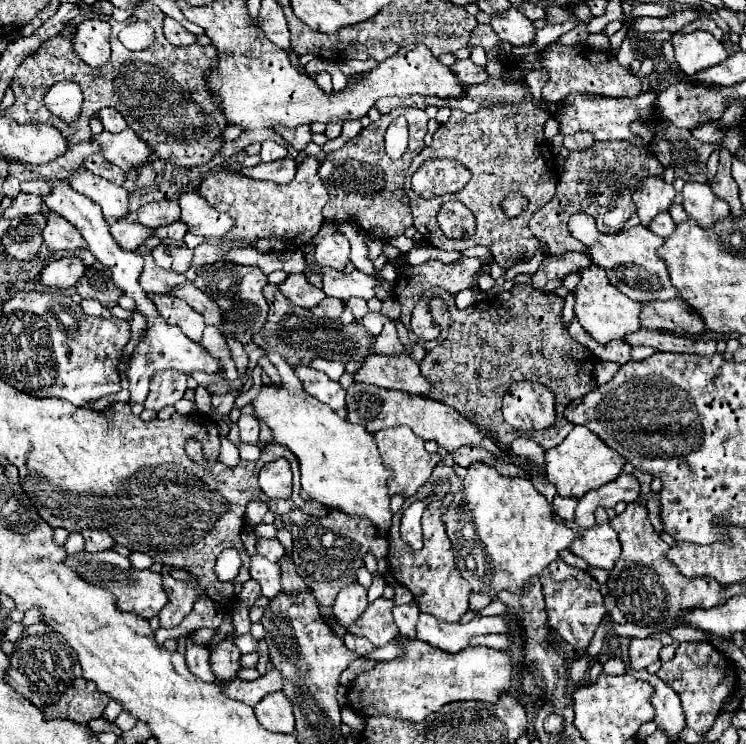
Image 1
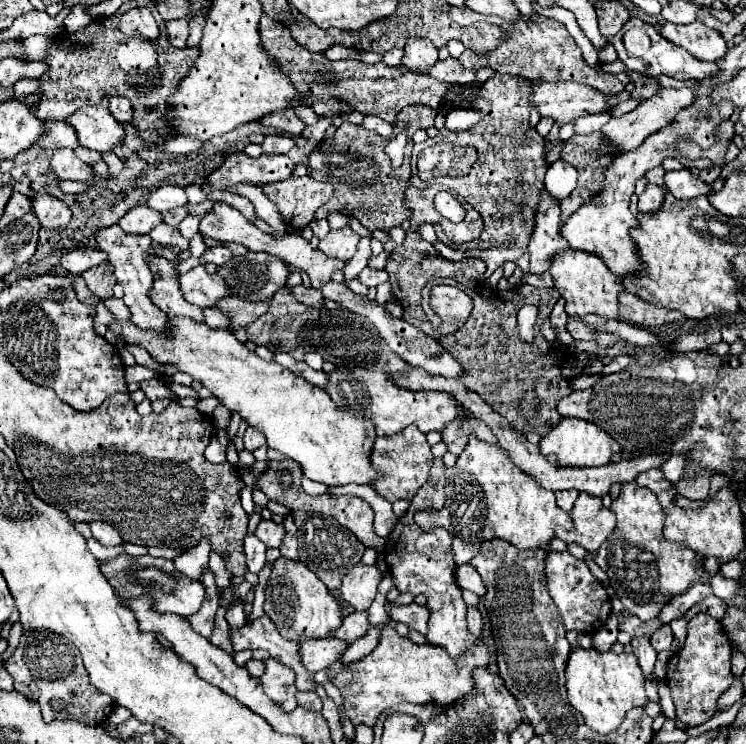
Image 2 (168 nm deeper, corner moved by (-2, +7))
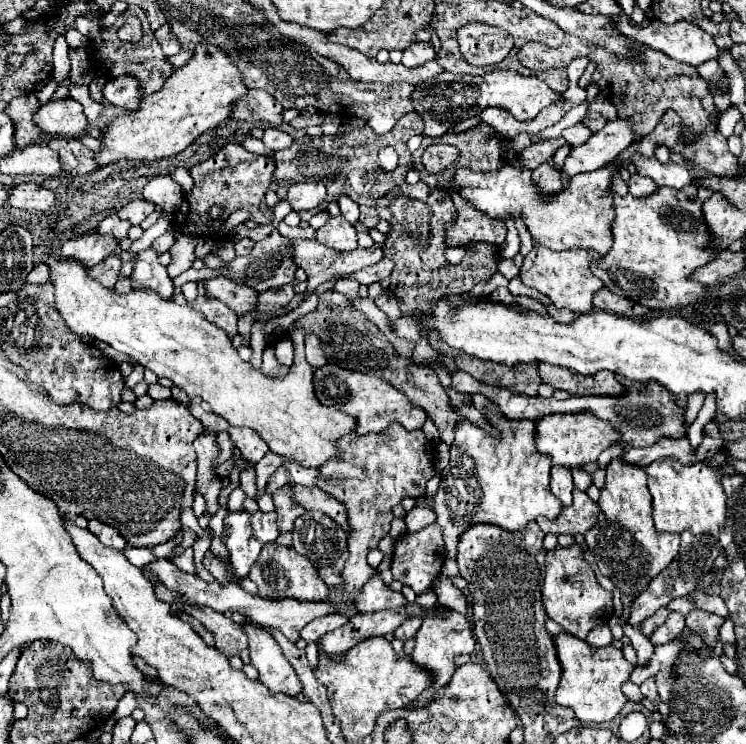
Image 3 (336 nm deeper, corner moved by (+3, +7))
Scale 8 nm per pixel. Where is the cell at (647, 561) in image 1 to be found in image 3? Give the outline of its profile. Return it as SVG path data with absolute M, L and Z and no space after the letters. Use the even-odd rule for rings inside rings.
M620 457L612 459L606 467L606 485L600 489L600 515L592 529L586 531L588 549L596 557L596 565L602 575L614 579L614 583L624 591L644 589L660 569L668 567L678 553L680 535L678 533L658 533L652 521L652 499L646 487L646 471L638 465L630 465Z

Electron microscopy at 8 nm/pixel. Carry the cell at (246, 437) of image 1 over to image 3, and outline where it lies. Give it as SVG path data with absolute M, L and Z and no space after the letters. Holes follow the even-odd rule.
M230 427L228 433L230 433L234 445L240 449L242 459L246 459L250 463L258 463L268 453L268 445L264 445L264 441L260 441L260 437L256 437L256 433L252 433L252 429Z

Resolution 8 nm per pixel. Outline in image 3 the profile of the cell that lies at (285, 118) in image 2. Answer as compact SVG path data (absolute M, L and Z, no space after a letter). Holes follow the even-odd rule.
M248 89L248 93L232 103L232 119L238 121L266 121L274 127L282 125L282 105L262 89Z

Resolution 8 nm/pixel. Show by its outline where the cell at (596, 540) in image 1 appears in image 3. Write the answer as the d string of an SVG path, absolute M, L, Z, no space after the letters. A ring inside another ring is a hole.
M574 489L574 503L570 507L562 507L560 515L554 521L538 517L536 523L544 533L578 535L578 533L586 533L586 529L596 523L598 513L600 513L598 505L584 491Z

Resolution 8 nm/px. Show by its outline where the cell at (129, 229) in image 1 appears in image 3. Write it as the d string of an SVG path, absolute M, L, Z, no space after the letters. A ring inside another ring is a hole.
M136 199L136 201L130 201L128 205L124 205L118 211L118 217L130 221L132 225L140 225L154 211L156 211L156 205L154 203L150 203L146 199Z

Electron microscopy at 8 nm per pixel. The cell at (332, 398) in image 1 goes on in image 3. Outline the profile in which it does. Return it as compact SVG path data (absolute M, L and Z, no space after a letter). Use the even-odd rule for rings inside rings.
M266 345L264 349L264 357L262 357L262 373L266 377L284 377L288 373L288 367L280 365L274 357L274 347Z

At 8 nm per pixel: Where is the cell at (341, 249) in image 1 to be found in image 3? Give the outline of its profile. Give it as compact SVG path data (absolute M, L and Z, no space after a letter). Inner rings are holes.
M330 217L318 231L316 231L316 241L326 245L326 247L332 247L332 249L338 249L338 251L350 251L350 249L356 249L358 243L356 243L356 229L342 217Z

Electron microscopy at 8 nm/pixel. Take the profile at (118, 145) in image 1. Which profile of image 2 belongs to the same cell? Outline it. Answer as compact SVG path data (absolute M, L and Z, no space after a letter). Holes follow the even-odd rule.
M105 105L97 107L83 107L67 121L77 129L77 137L81 147L111 153L115 145L121 145L125 139L125 129L109 115Z

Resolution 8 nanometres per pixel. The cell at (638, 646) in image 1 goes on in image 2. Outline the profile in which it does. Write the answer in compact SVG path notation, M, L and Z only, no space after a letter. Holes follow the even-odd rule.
M665 625L663 629L659 629L659 631L655 631L655 633L651 635L651 647L653 647L657 653L661 653L661 651L665 651L665 649L671 647L671 639L673 639L673 633L671 633L669 625Z

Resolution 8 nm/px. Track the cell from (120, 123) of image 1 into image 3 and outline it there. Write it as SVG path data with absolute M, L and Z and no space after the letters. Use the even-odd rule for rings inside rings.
M130 75L114 77L114 79L108 79L104 85L104 101L118 105L124 111L136 109L136 105L140 105L140 99L142 99L142 91L136 77L130 77Z

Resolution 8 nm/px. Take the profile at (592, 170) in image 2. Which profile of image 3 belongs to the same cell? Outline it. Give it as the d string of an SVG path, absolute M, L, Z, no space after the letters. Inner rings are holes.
M560 137L560 139L542 141L542 143L532 143L532 145L528 145L526 149L522 149L522 151L518 153L518 159L522 161L524 167L534 169L536 165L548 161L548 159L556 153L556 149L562 147L562 145L566 145L566 141L564 141L562 137Z

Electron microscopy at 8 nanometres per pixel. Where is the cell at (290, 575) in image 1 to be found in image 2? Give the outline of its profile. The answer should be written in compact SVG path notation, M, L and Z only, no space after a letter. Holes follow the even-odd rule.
M285 535L285 539L283 539L283 543L281 543L279 549L281 549L283 557L287 557L289 561L297 561L297 539L295 537Z

